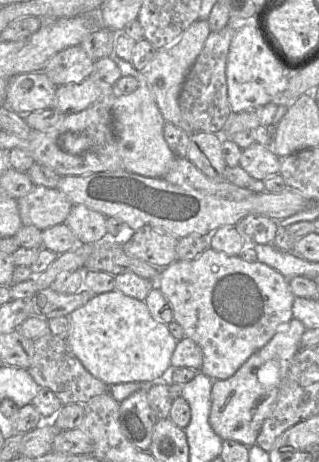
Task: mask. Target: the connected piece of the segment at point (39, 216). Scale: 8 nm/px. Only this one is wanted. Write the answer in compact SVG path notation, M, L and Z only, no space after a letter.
M35 186L17 201L22 224L41 231L64 223L73 206L60 190L45 186Z

